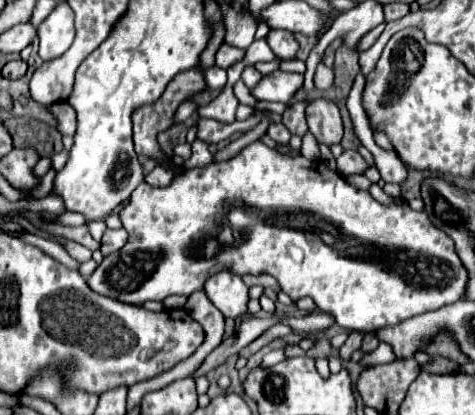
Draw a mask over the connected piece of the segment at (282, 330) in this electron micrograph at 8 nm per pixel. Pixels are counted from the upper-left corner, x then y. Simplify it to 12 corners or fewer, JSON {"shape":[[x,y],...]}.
{"shape":[[274,324],[266,334],[242,348],[238,356],[250,358],[274,338],[284,338],[290,328]]}

